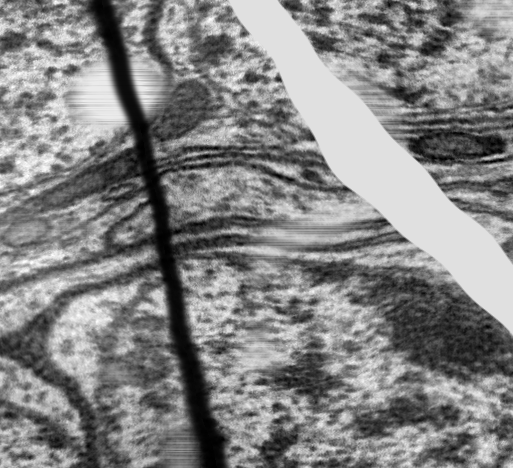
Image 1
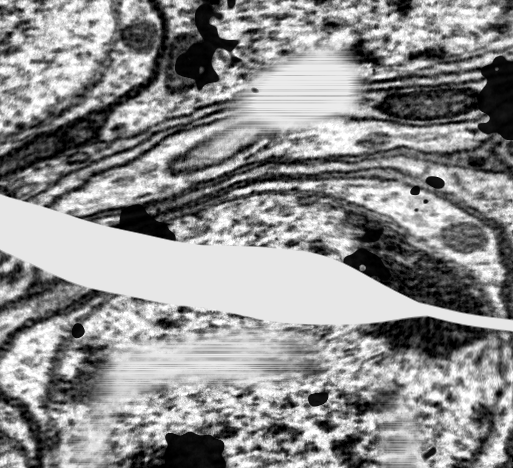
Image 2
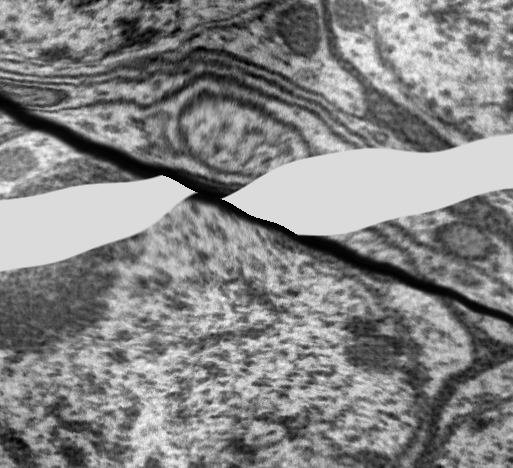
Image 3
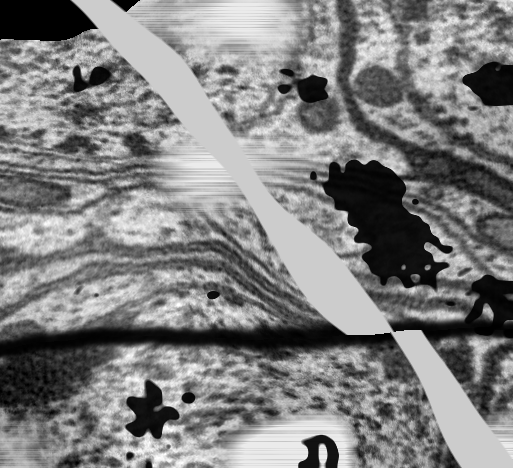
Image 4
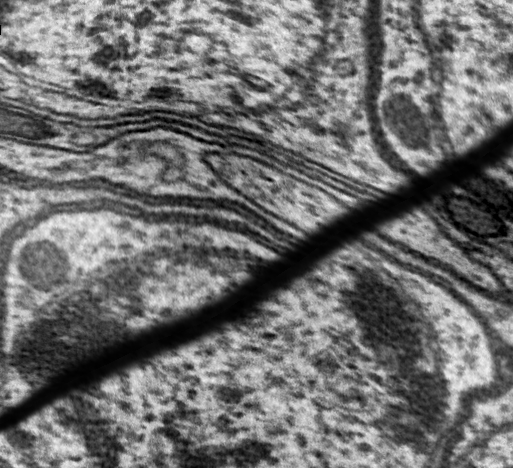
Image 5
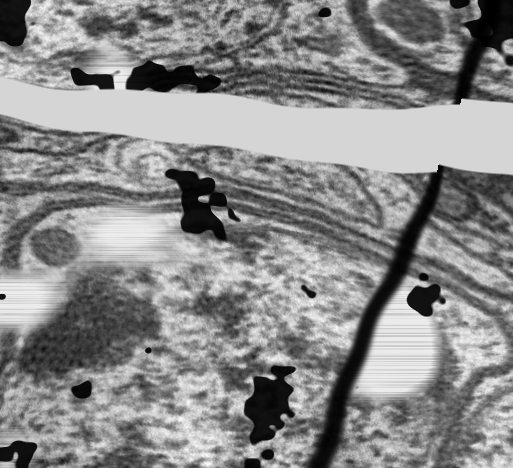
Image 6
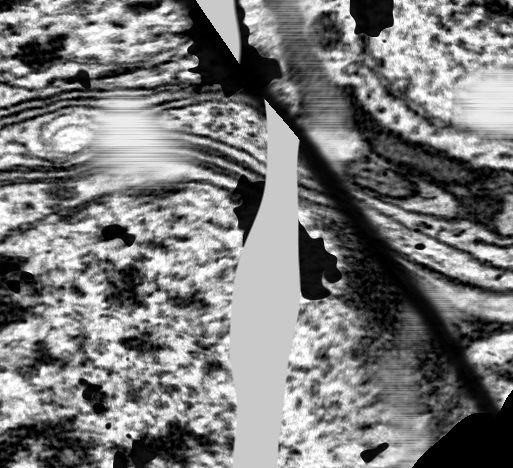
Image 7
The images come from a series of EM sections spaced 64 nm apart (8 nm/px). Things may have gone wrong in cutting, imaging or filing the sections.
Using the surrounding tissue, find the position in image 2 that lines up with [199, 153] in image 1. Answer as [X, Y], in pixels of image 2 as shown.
[208, 114]

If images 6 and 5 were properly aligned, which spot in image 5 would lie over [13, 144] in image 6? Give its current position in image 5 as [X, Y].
[27, 134]

